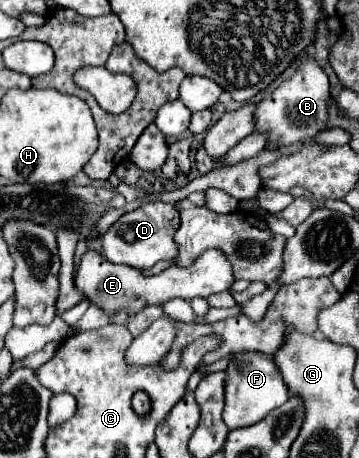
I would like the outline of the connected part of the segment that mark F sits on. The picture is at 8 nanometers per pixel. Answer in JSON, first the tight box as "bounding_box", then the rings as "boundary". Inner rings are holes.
{"bounding_box":[223,352,289,430],"boundary":[[[239,352],[227,366],[227,386],[225,386],[225,410],[223,422],[229,430],[237,430],[243,426],[253,426],[263,420],[271,410],[283,406],[289,400],[287,384],[275,366],[273,356],[261,352]]]}

